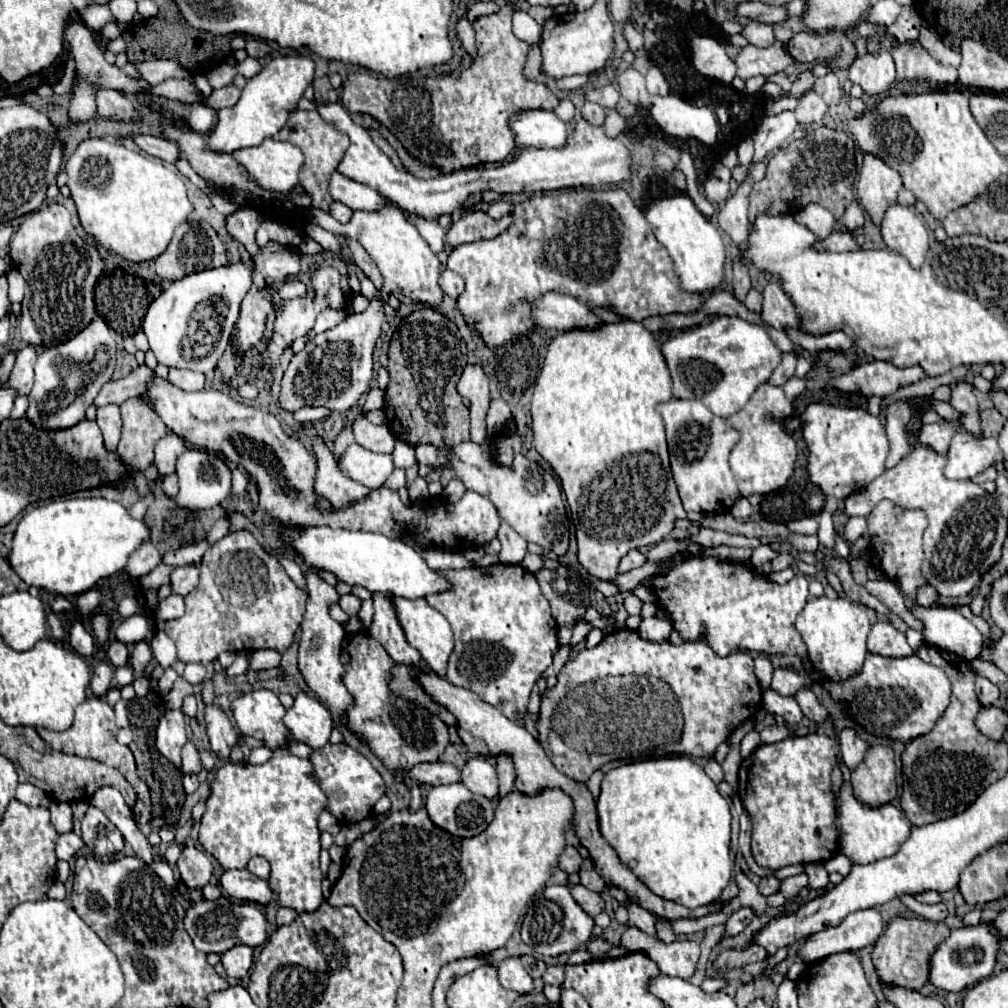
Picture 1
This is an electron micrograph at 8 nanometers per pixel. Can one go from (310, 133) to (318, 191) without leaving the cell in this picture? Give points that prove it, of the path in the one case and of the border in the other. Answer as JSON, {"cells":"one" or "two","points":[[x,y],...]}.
{"cells":"one","points":[[317,146],[309,176]]}

